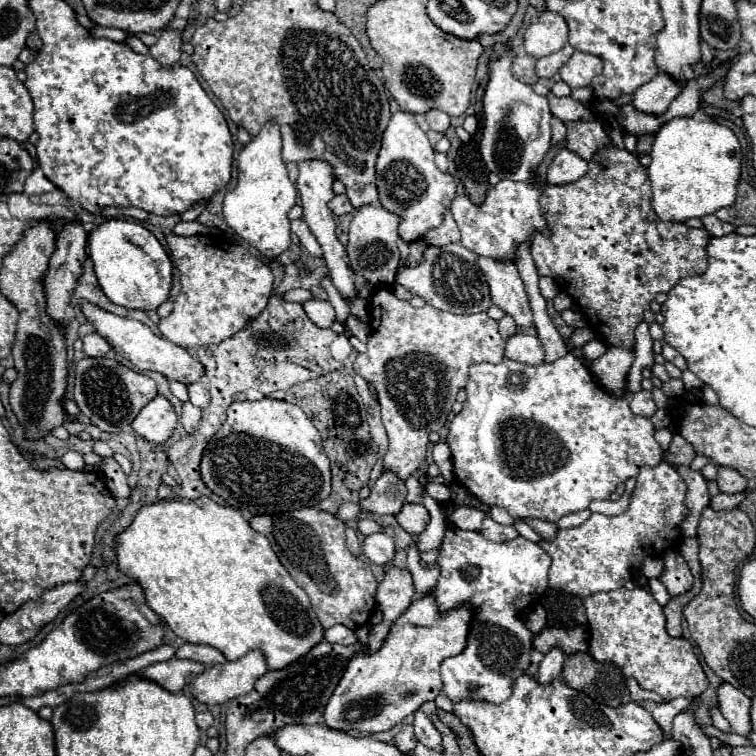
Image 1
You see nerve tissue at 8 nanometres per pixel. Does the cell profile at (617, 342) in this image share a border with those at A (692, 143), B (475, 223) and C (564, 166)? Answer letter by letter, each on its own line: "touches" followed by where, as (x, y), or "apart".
A: touches (652, 205)
B: touches (543, 217)
C: touches (571, 182)

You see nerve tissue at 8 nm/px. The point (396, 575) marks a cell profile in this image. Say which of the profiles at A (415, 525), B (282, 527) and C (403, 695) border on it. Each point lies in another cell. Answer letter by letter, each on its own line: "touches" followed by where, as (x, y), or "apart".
A: apart
B: touches (374, 598)
C: touches (388, 631)

